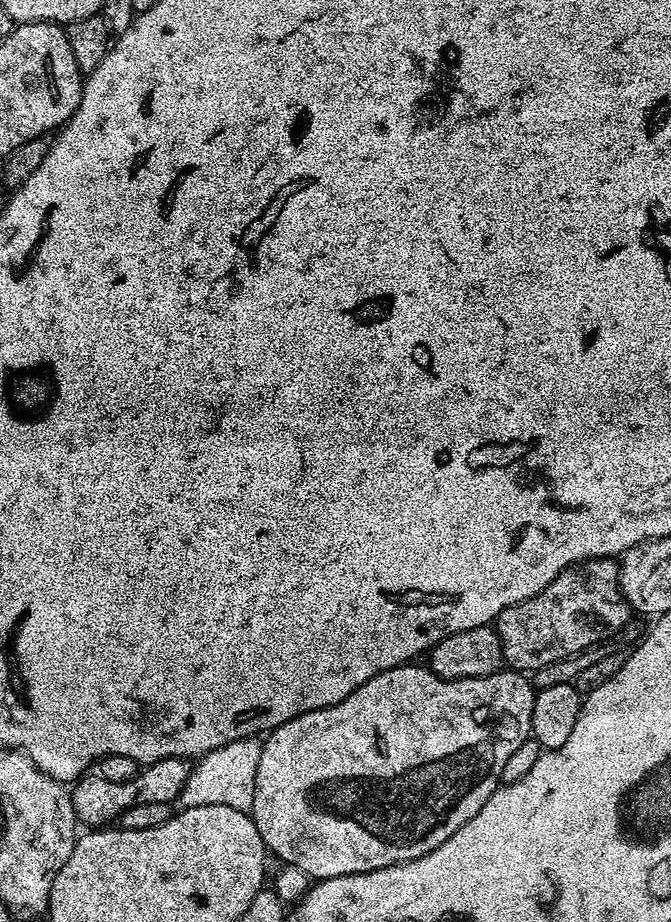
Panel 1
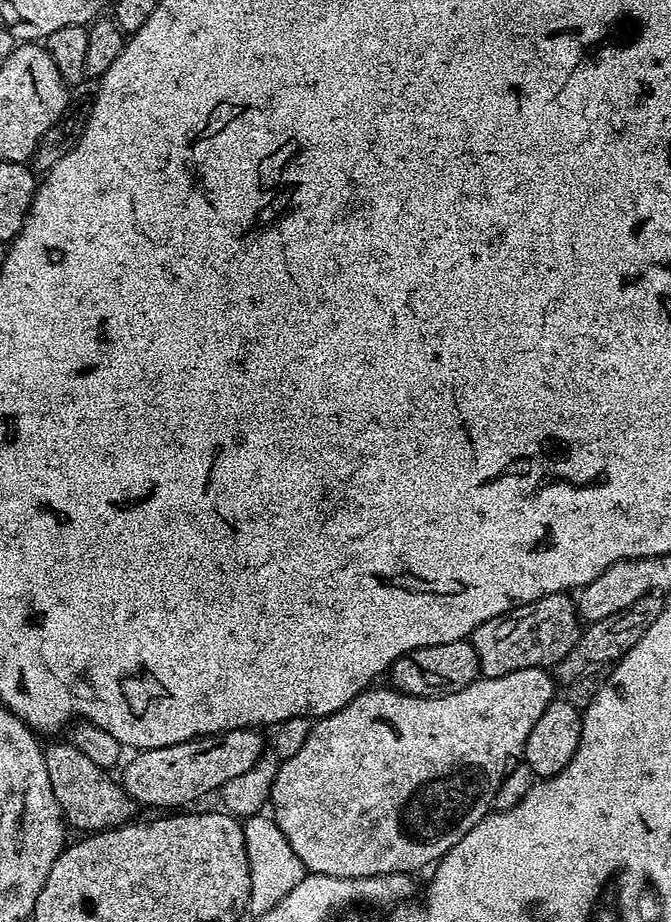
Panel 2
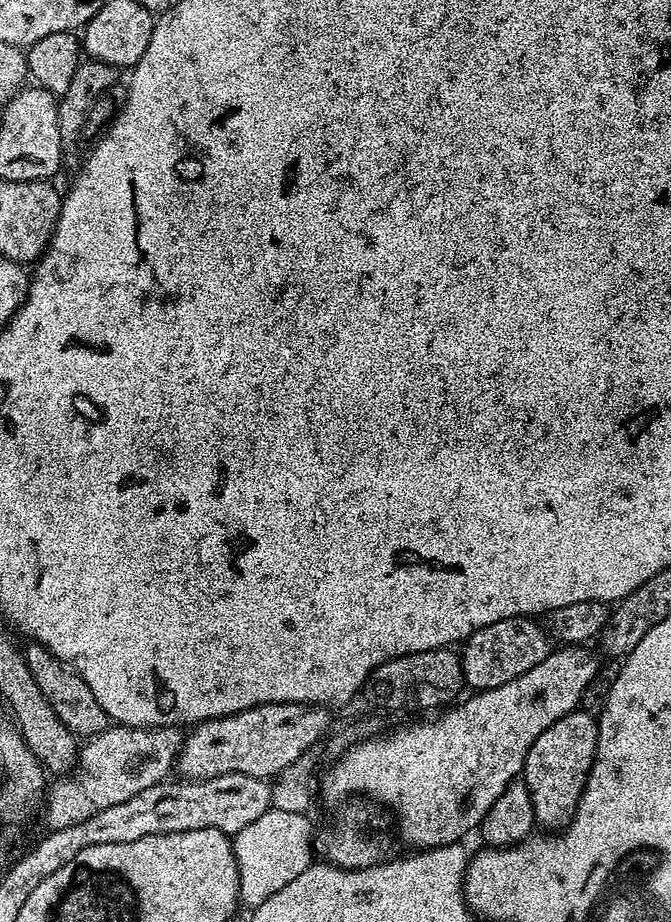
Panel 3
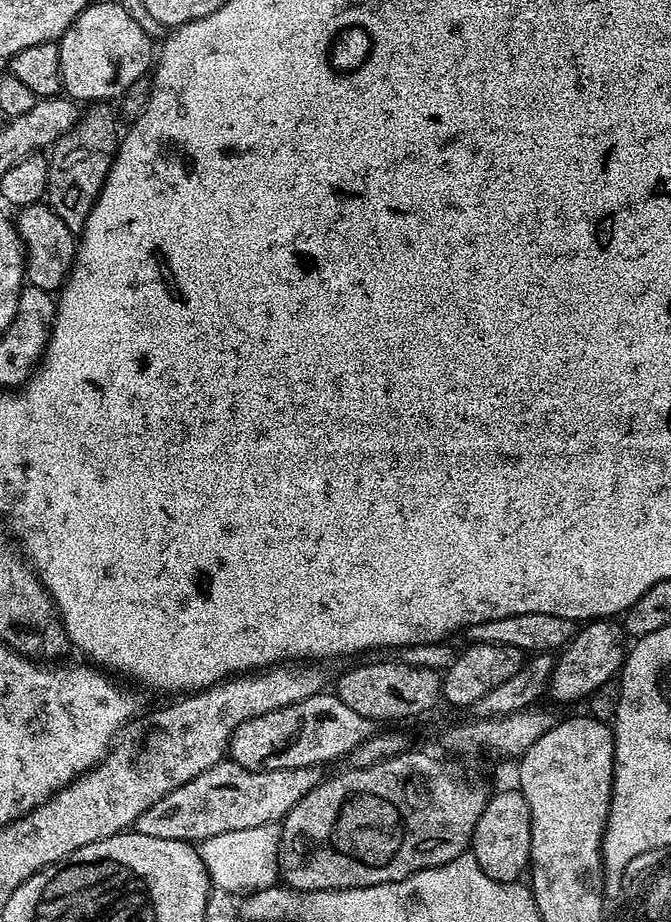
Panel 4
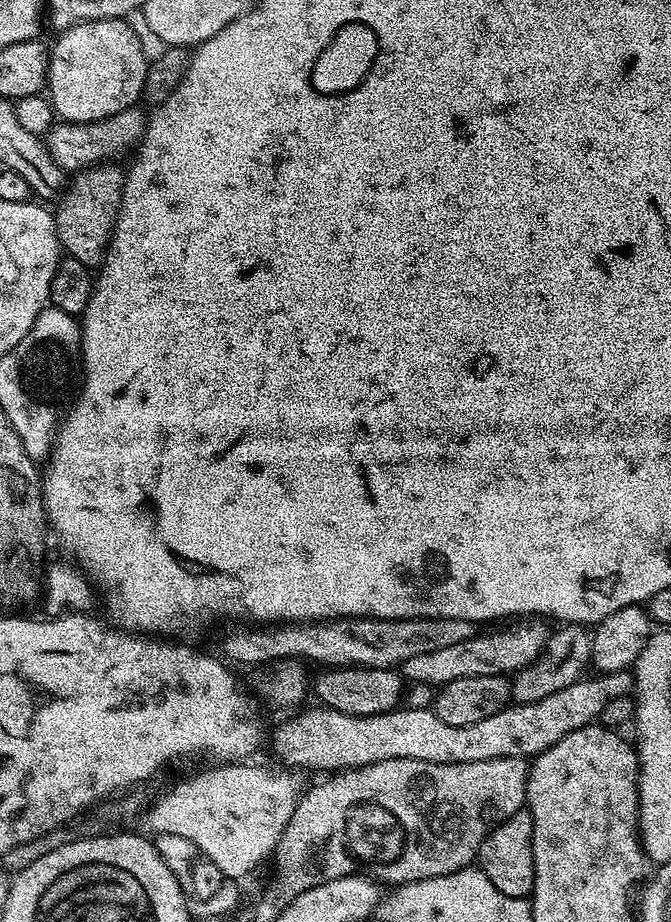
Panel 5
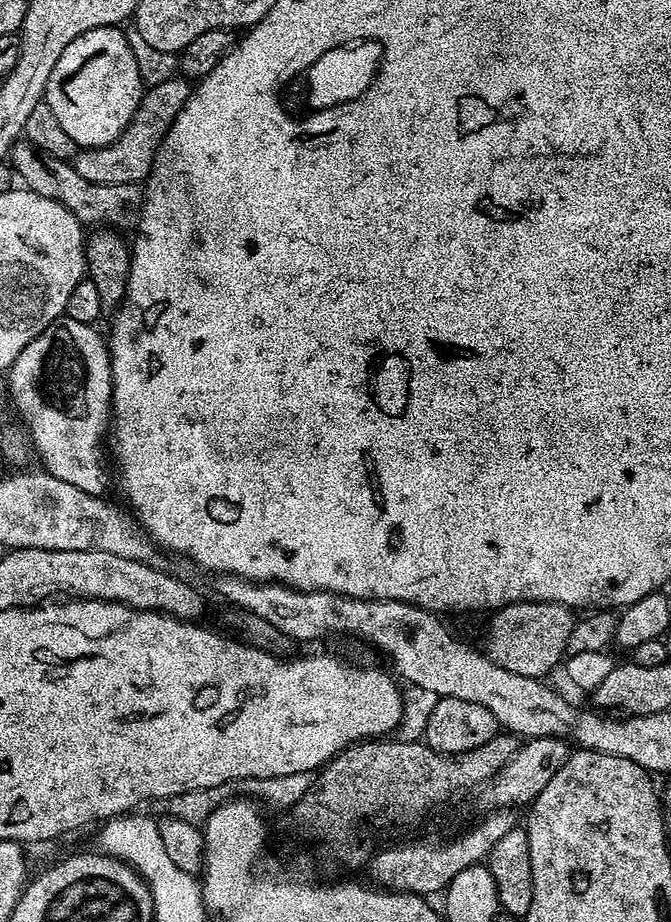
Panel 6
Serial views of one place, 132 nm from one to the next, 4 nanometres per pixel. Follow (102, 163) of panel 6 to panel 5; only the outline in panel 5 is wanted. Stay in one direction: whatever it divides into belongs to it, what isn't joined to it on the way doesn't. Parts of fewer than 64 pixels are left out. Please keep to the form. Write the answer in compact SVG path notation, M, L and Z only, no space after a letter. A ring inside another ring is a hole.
M140 106L127 108L110 118L94 122L56 122L46 133L46 147L59 168L63 168L65 173L75 174L82 168L91 168L94 164L111 161L119 152L131 153L144 137L145 123L146 112Z

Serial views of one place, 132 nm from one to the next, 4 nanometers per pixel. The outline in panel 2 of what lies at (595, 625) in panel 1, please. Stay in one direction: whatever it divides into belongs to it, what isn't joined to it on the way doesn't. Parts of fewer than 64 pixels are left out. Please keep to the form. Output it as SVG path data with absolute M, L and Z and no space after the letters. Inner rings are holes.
M559 592L538 598L526 606L518 606L498 620L482 622L470 639L474 650L478 650L480 676L498 678L514 670L551 669L559 660L566 658L570 646L578 642L581 631L575 599L569 593Z

